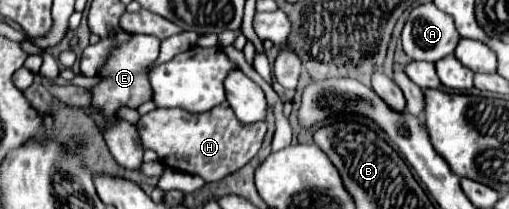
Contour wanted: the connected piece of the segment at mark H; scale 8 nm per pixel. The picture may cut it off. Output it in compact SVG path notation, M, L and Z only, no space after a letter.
M229 103L199 115L187 113L183 109L153 109L141 117L137 129L143 147L153 149L165 167L189 175L199 175L207 183L221 181L223 177L247 165L261 149L263 137L267 133L265 123L239 125L239 121L235 121L235 113L231 113Z

